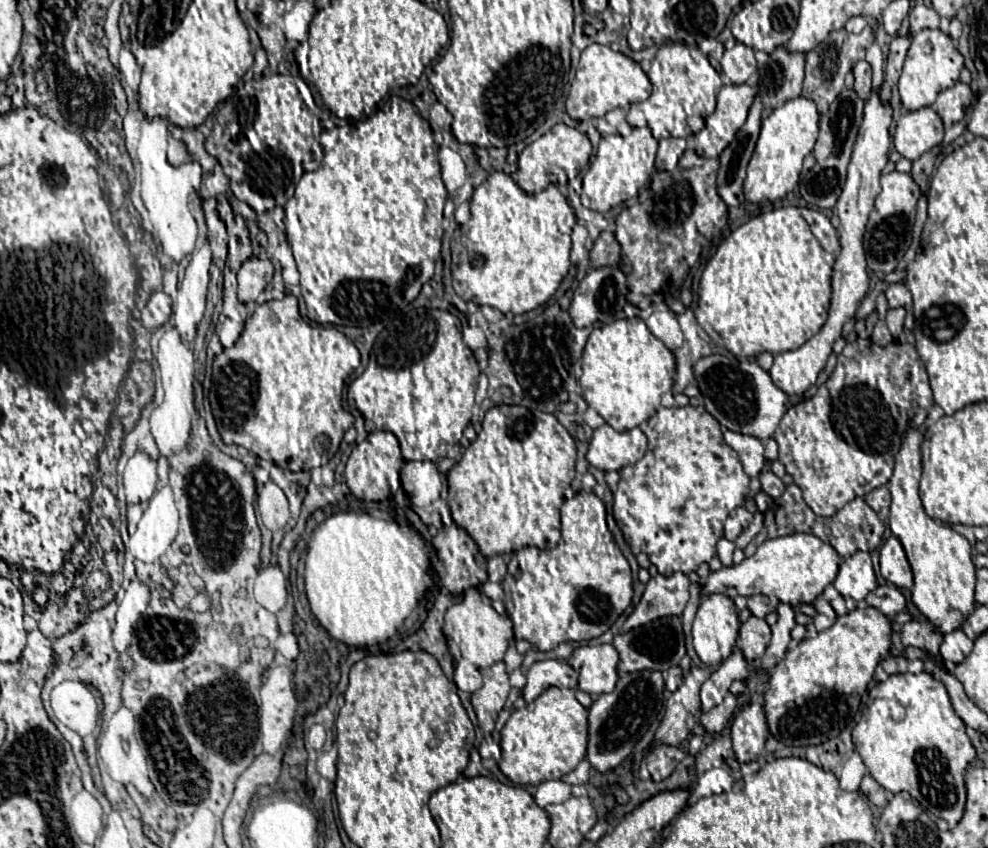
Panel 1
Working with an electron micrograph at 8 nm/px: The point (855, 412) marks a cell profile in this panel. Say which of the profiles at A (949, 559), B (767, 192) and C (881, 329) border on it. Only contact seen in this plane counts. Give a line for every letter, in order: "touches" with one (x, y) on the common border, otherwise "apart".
A: touches (899, 448)
B: apart
C: touches (879, 344)

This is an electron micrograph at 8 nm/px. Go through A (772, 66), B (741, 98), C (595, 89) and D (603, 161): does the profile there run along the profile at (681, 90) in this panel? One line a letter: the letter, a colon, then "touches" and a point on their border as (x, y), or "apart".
A: apart
B: touches (713, 110)
C: touches (650, 84)
D: touches (652, 133)

